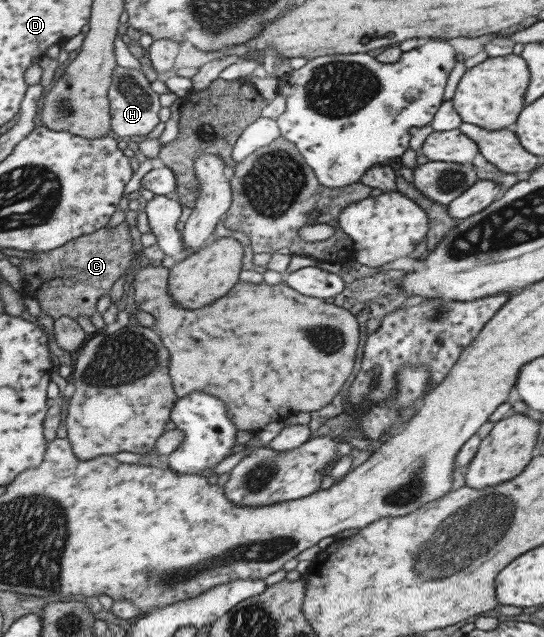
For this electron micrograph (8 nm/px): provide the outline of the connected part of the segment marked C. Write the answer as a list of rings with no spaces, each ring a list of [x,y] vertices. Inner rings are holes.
[[[123,221],[111,230],[101,227],[49,251],[29,251],[37,260],[21,259],[17,267],[22,276],[23,292],[35,299],[40,312],[50,315],[53,320],[60,315],[74,320],[77,315],[89,317],[95,313],[99,297],[107,295],[121,274],[133,267],[129,252],[131,242],[128,223]]]

